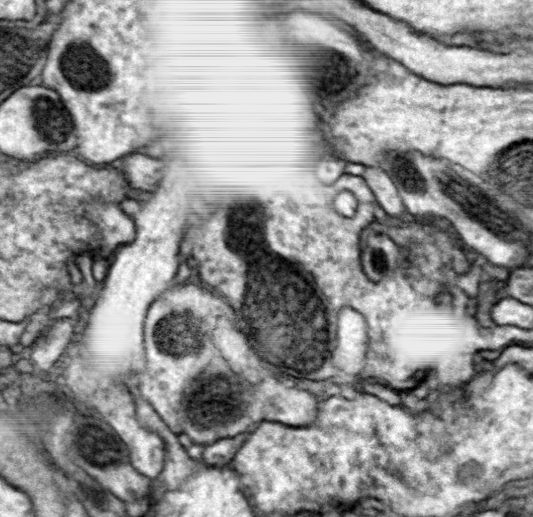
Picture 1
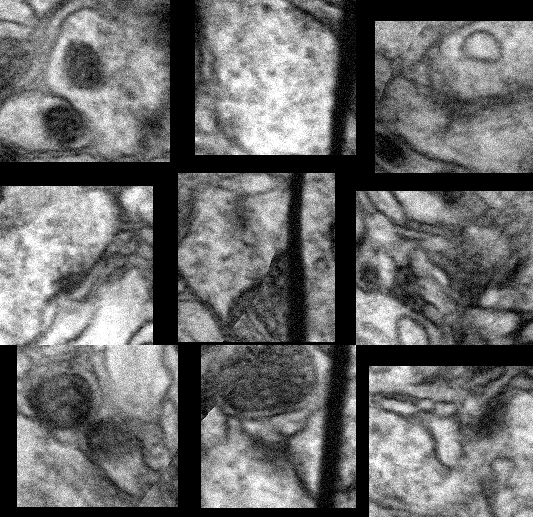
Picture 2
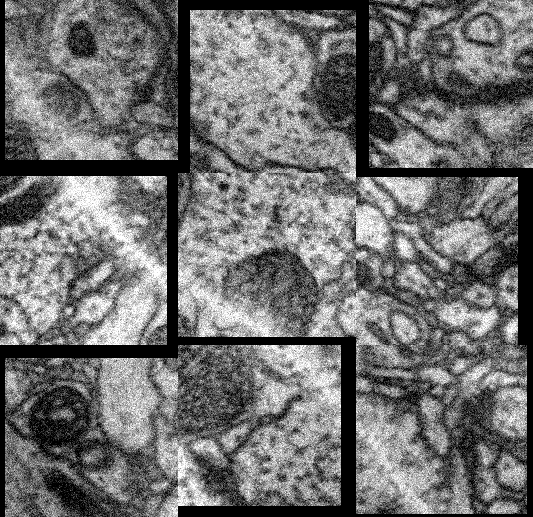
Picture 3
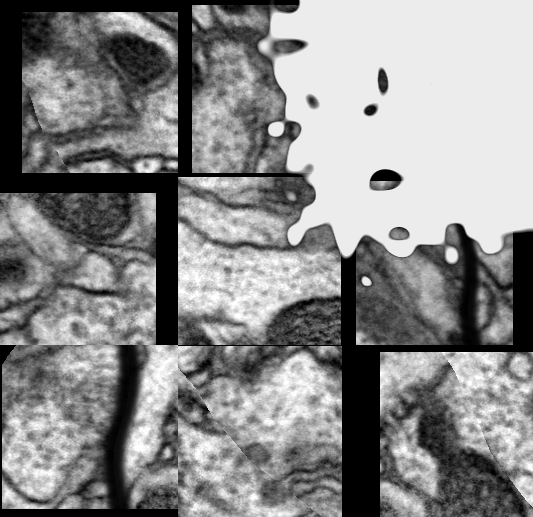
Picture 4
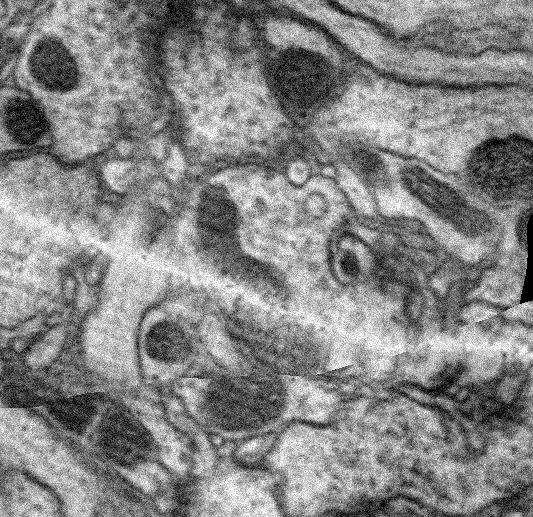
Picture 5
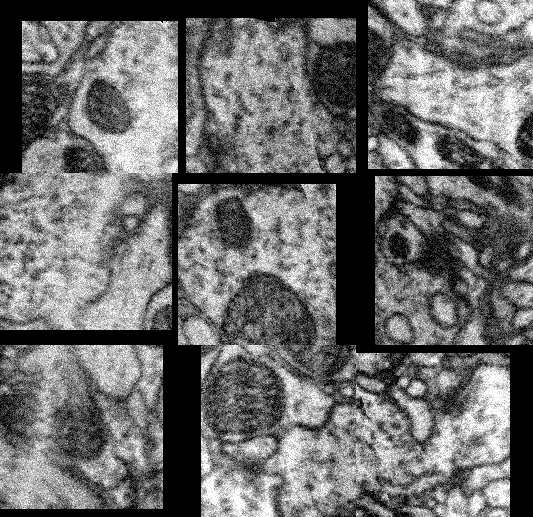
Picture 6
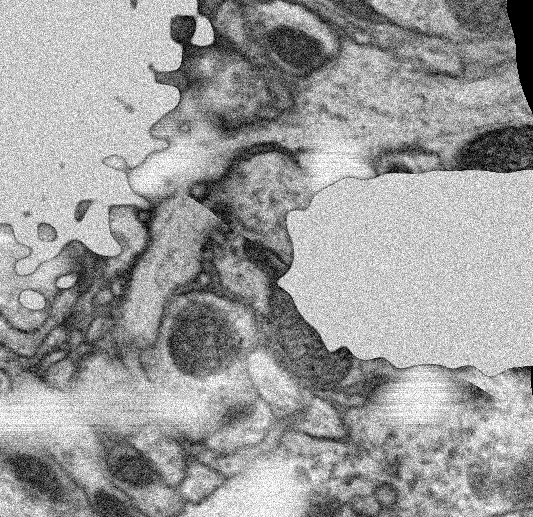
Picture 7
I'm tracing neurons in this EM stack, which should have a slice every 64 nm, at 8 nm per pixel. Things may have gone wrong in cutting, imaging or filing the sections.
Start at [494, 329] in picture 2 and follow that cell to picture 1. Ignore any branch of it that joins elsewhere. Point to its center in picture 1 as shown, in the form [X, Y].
[510, 312]

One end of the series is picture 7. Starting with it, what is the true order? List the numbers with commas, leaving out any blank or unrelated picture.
7, 4, 1, 5, 6, 2, 3

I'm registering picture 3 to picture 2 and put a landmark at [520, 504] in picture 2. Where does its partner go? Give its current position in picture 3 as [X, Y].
[502, 487]

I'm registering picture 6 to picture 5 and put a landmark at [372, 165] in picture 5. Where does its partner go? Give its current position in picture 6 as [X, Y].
[413, 136]

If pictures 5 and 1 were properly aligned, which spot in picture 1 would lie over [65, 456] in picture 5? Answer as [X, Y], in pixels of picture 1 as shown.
[35, 457]

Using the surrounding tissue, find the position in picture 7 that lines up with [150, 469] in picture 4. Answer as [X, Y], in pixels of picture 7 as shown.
[186, 297]

